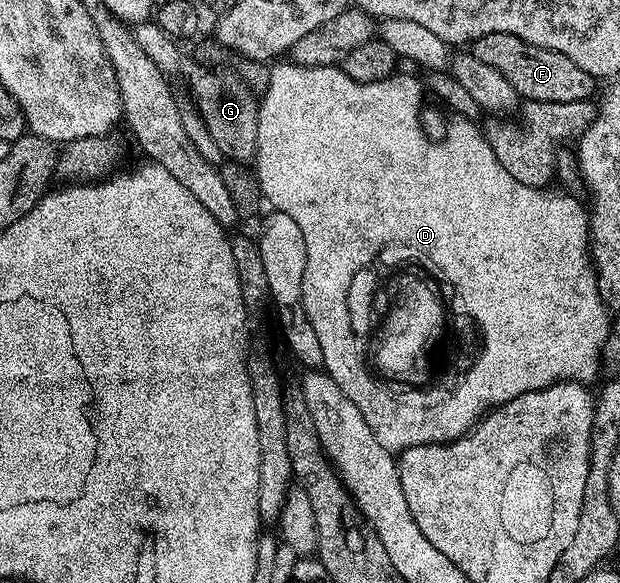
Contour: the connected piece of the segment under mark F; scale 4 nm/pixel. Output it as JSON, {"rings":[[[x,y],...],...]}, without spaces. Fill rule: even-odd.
{"rings":[[[504,33],[481,35],[481,39],[473,42],[473,52],[477,59],[481,59],[481,63],[489,63],[489,67],[493,67],[493,71],[501,71],[501,75],[505,75],[505,79],[509,79],[509,83],[513,83],[520,98],[528,101],[544,101],[545,103],[585,101],[592,96],[591,92],[597,85],[596,78],[591,77],[589,71],[581,71],[581,67],[577,67],[577,63],[573,63],[573,59],[565,59],[565,55],[561,55],[557,51],[527,45],[521,39],[517,39],[517,35],[505,35]]]}

